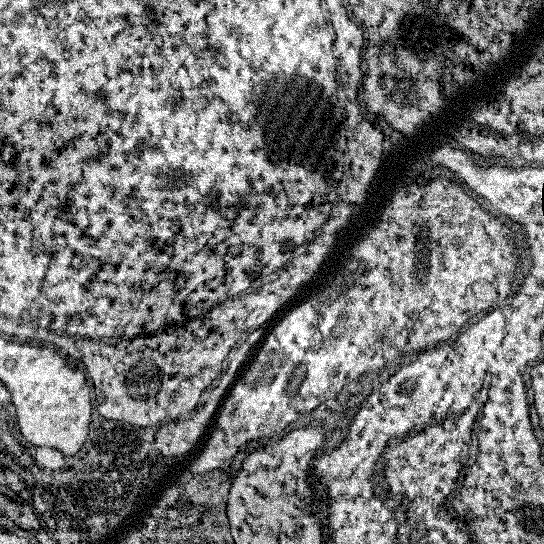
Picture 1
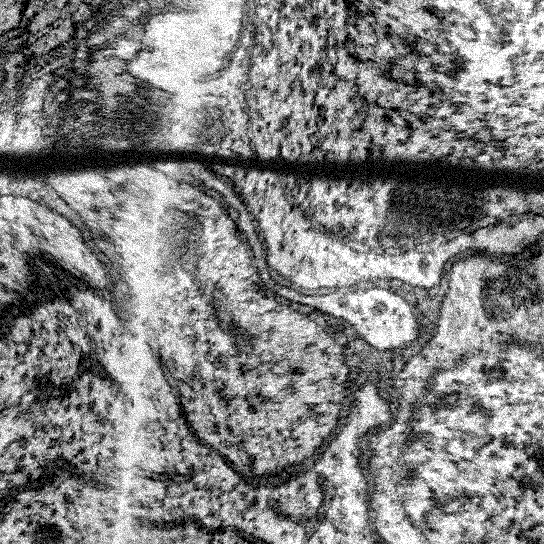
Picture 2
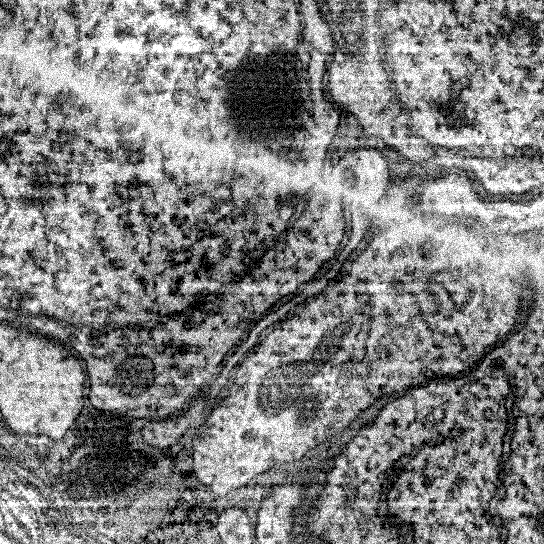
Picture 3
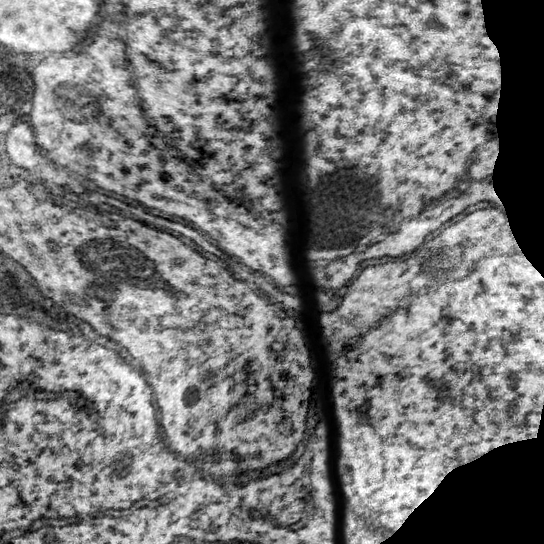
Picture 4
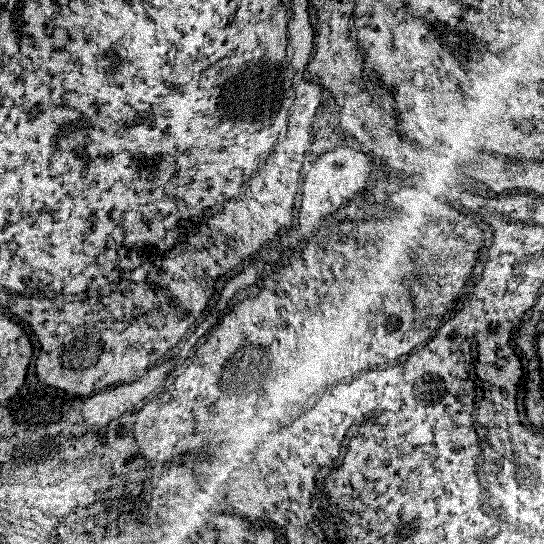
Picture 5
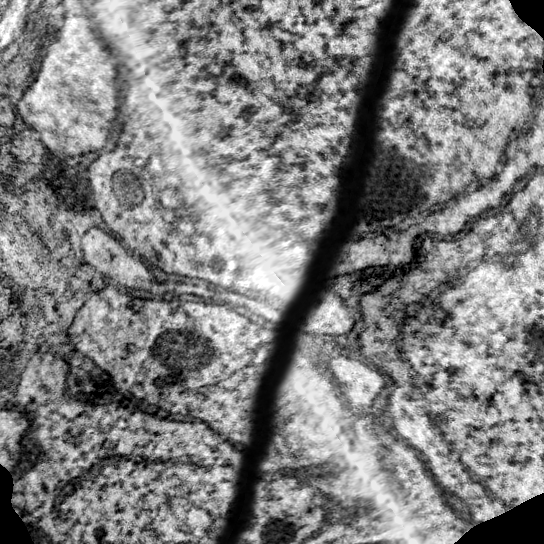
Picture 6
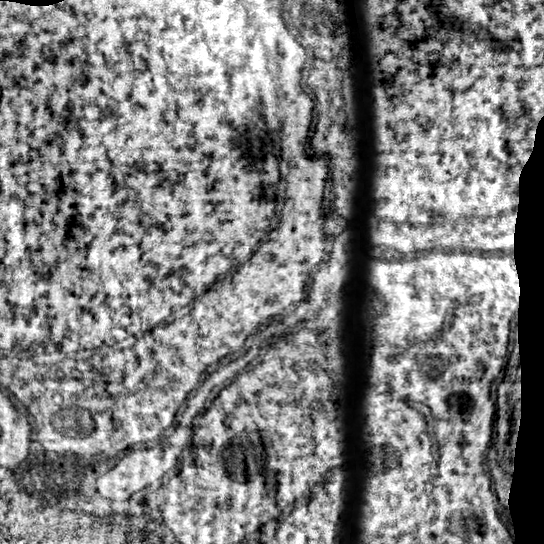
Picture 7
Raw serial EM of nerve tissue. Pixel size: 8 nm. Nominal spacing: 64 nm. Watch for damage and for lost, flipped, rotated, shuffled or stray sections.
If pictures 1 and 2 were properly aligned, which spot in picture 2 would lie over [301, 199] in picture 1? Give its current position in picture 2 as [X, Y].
[360, 210]

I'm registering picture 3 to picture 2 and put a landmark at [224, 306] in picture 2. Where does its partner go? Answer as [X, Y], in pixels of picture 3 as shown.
[352, 314]

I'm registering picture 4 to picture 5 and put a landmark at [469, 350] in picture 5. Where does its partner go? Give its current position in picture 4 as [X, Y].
[164, 498]

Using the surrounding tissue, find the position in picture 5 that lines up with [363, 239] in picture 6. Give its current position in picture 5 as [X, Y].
[284, 127]

